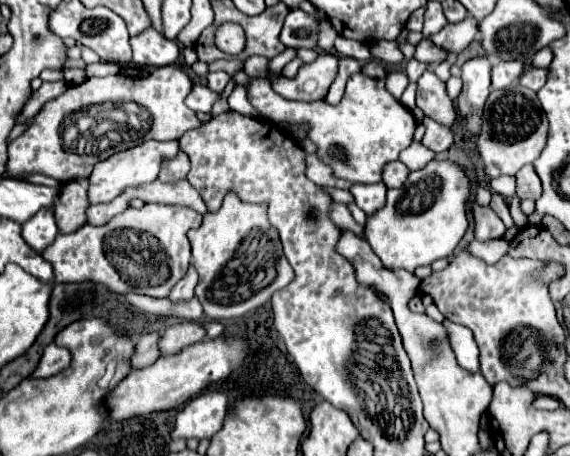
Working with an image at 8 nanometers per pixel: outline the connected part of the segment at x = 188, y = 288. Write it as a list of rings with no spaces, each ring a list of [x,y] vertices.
[[[194,267],[188,269],[188,275],[174,287],[174,303],[190,301],[194,297],[194,287],[198,283],[198,273]]]

